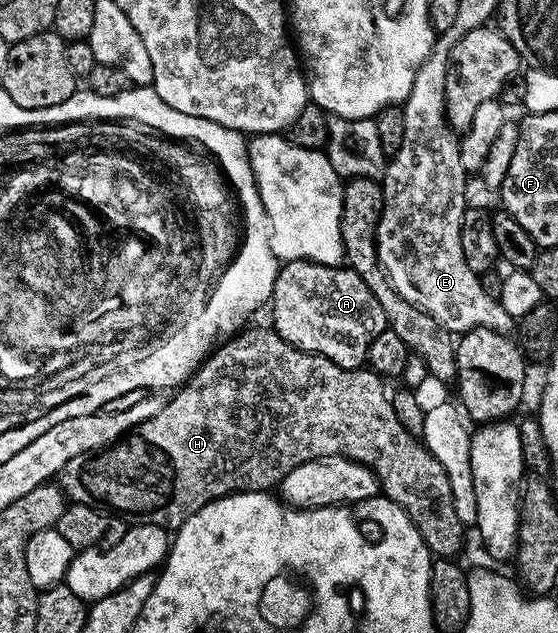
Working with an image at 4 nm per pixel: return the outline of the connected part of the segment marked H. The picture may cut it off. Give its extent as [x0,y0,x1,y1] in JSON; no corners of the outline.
[58,326,466,557]

